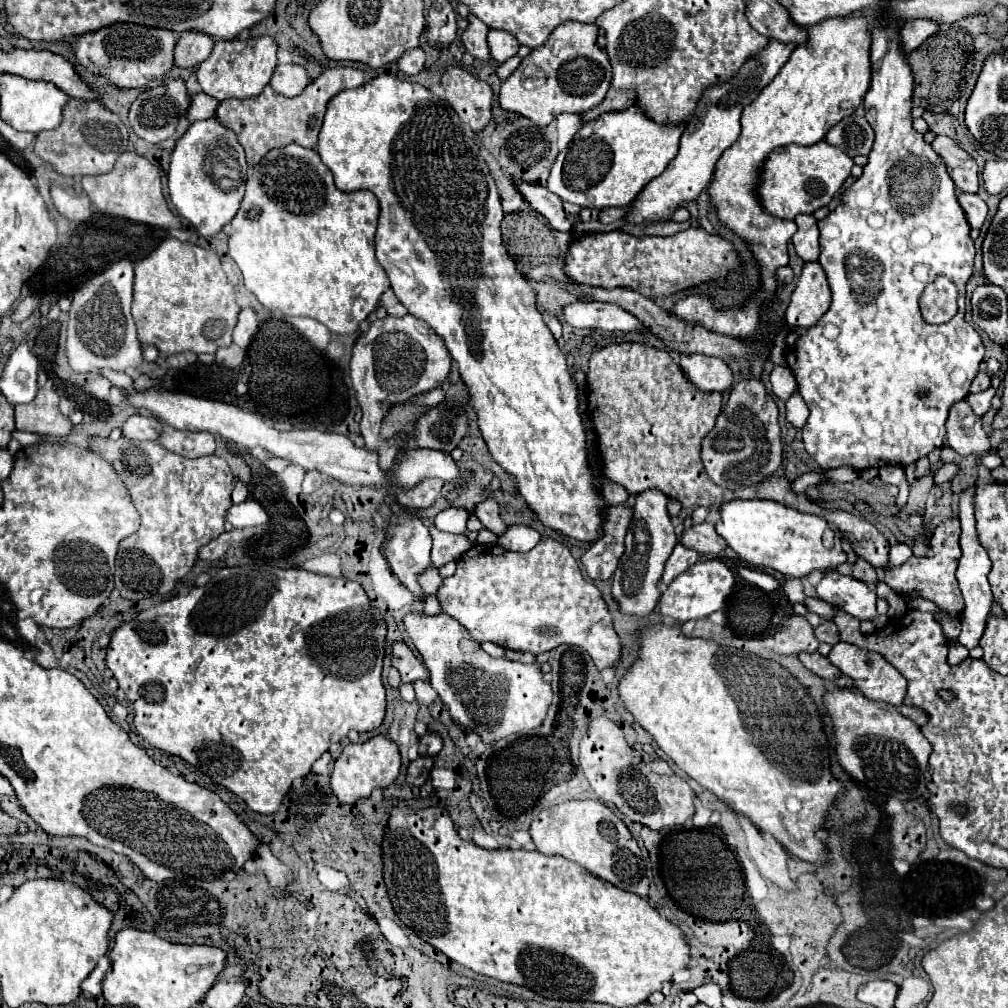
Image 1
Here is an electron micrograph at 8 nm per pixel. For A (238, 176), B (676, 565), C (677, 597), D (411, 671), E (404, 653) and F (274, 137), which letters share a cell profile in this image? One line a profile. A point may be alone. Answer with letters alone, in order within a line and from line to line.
A
B
C
D E
F

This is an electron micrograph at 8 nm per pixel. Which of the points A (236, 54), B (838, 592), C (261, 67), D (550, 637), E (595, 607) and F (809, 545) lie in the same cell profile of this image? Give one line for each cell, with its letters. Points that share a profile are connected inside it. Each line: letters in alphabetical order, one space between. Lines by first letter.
A C
B
D E
F

